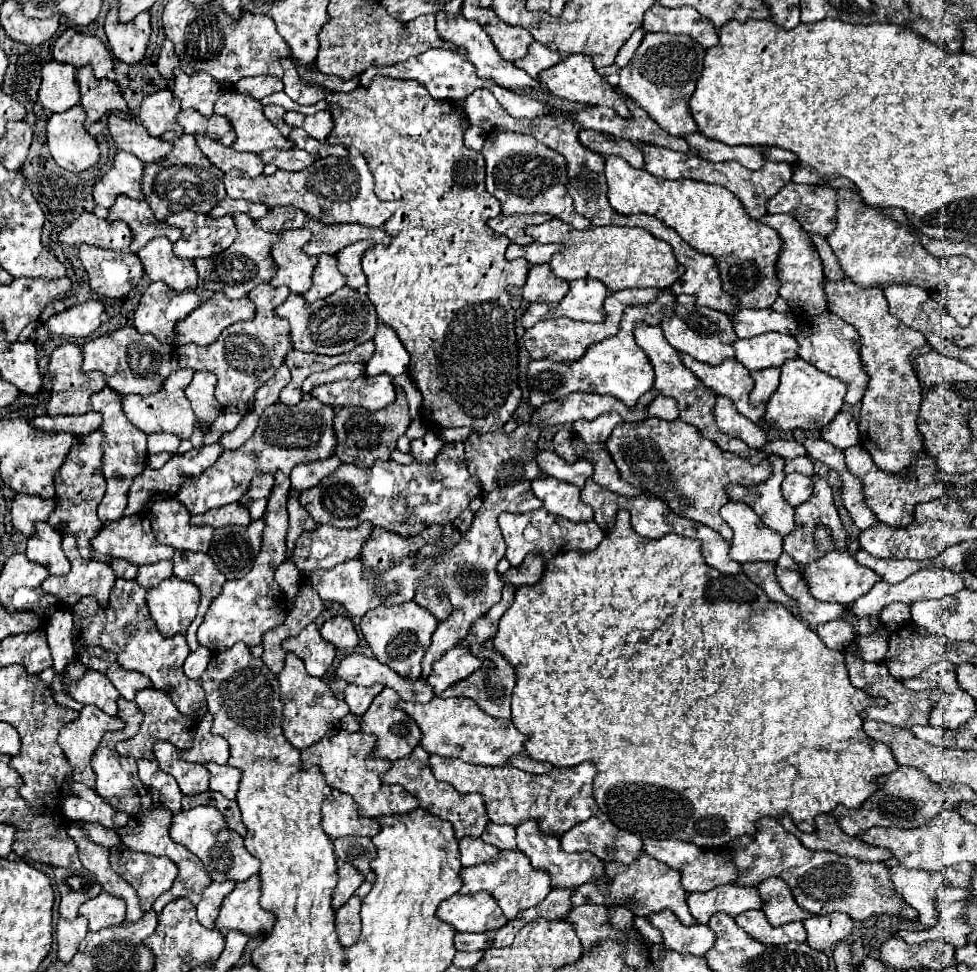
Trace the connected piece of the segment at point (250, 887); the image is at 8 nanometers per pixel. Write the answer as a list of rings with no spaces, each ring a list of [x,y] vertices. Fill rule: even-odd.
[[[251,876],[245,882],[237,882],[235,892],[223,900],[221,912],[215,920],[215,928],[221,934],[239,930],[249,938],[269,934],[275,922],[273,914],[259,906],[259,876]]]

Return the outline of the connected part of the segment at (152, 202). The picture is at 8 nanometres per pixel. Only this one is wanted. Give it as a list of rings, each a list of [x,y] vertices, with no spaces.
[[[183,134],[179,138],[173,138],[171,142],[173,142],[171,154],[157,162],[145,164],[145,172],[141,178],[141,190],[145,202],[151,206],[159,222],[163,222],[165,216],[181,210],[207,214],[217,202],[221,202],[227,196],[223,188],[223,172],[215,168],[207,160],[207,156],[203,156],[203,152],[195,142],[195,136]]]

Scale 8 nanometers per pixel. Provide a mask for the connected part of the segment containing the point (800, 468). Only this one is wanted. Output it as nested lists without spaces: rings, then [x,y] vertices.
[[[803,456],[803,458],[793,458],[793,460],[785,460],[785,474],[789,472],[799,472],[799,474],[805,474],[805,476],[813,476],[813,462]]]

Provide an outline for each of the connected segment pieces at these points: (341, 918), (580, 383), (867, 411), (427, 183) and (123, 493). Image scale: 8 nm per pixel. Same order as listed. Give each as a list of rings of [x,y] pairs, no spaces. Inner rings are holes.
[[[351,896],[337,912],[335,912],[335,928],[339,942],[343,946],[351,946],[357,942],[361,932],[361,918],[359,918],[361,900],[357,896]]]
[[[663,290],[663,294],[647,306],[633,306],[625,308],[625,316],[621,322],[621,330],[617,336],[611,336],[603,342],[593,344],[579,360],[575,362],[553,362],[549,358],[545,360],[531,360],[527,366],[527,386],[529,386],[529,408],[537,410],[539,406],[551,402],[553,398],[565,398],[571,392],[593,392],[593,394],[609,394],[625,402],[625,406],[633,408],[637,400],[653,388],[653,368],[637,346],[633,338],[633,326],[635,322],[643,320],[647,324],[659,324],[665,314],[671,314],[671,308],[675,304],[675,296],[671,290]]]
[[[847,278],[839,282],[825,280],[823,290],[827,294],[829,312],[837,314],[859,332],[861,364],[869,376],[867,392],[861,400],[861,446],[869,448],[873,462],[881,470],[893,474],[905,472],[915,452],[923,450],[923,442],[917,430],[921,388],[911,366],[911,352],[925,346],[929,340],[921,332],[911,330],[889,314],[883,290],[863,290]]]
[[[376,75],[373,82],[369,84],[369,88],[357,86],[353,92],[343,94],[343,92],[329,92],[325,96],[325,102],[329,104],[329,110],[333,112],[333,130],[327,138],[329,144],[343,144],[343,146],[355,146],[367,160],[373,178],[375,178],[375,194],[379,200],[399,200],[403,202],[403,208],[397,208],[397,212],[393,214],[393,218],[389,218],[383,224],[383,230],[389,234],[391,244],[381,248],[381,252],[365,252],[363,256],[363,272],[367,276],[367,286],[369,286],[369,300],[373,302],[377,316],[381,322],[385,322],[387,326],[391,326],[397,336],[401,338],[403,346],[407,348],[407,352],[411,354],[411,362],[409,362],[409,370],[407,374],[413,378],[413,382],[417,384],[421,396],[423,396],[423,406],[419,410],[421,414],[421,422],[425,424],[425,428],[455,428],[455,426],[467,426],[477,434],[487,434],[487,432],[495,432],[499,430],[513,414],[513,410],[517,408],[519,400],[521,400],[521,390],[517,386],[517,336],[515,336],[515,302],[509,300],[507,294],[507,286],[523,286],[525,284],[525,276],[529,272],[529,264],[527,260],[513,260],[507,262],[505,260],[505,248],[509,244],[509,240],[505,236],[497,236],[493,234],[493,230],[487,226],[487,220],[493,216],[501,214],[501,204],[495,196],[491,196],[485,190],[485,162],[481,152],[471,150],[463,144],[463,134],[465,128],[461,124],[461,118],[445,118],[445,114],[453,114],[453,106],[451,102],[445,100],[433,100],[429,96],[429,92],[425,90],[423,84],[419,84],[417,80],[397,80],[397,78],[389,78],[389,76]]]
[[[105,386],[101,392],[91,396],[91,410],[97,410],[103,414],[101,448],[103,448],[103,476],[107,480],[107,492],[97,508],[97,514],[99,514],[101,524],[111,524],[111,522],[117,522],[123,518],[123,510],[127,506],[129,484],[147,466],[147,462],[145,462],[147,460],[147,436],[145,436],[145,432],[141,432],[139,428],[133,428],[133,424],[129,424],[125,412],[121,408],[119,392],[113,392],[109,386]]]

